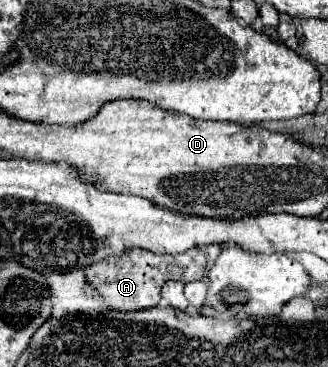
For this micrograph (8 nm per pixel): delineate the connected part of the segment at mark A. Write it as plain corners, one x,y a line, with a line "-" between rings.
200,248
188,250
178,256
160,256
146,250
128,250
122,256
110,256
84,270
88,282
100,292
100,296
116,310
148,310
160,302
160,288
166,280
194,282
202,280
206,272
206,254

